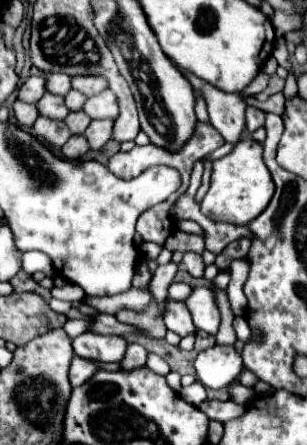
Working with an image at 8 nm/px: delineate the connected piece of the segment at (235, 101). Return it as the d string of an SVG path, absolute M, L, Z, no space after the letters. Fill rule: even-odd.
M193 75L189 79L193 89L201 93L207 101L209 109L209 121L211 125L223 135L227 143L237 143L241 139L241 133L245 129L245 103L239 93L225 93L207 81Z

